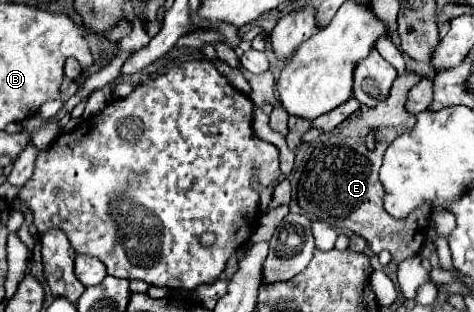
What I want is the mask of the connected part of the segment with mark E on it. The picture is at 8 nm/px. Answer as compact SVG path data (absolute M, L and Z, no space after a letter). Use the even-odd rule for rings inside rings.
M404 73L398 75L398 79L394 81L388 99L380 101L374 109L368 109L364 113L358 113L356 117L352 117L344 127L338 129L338 133L330 133L324 135L322 139L318 139L314 143L314 151L310 161L306 163L306 169L300 177L300 185L298 185L298 205L316 215L320 221L330 223L332 227L342 227L342 229L350 229L356 235L364 237L370 245L370 249L374 253L380 251L390 251L392 255L392 263L390 269L396 271L396 265L402 259L414 257L420 253L424 241L426 241L426 233L428 233L428 207L420 207L414 209L408 217L404 217L404 221L396 221L394 217L390 217L390 213L386 213L384 209L384 187L380 185L378 179L378 171L382 165L382 157L384 151L388 149L388 145L402 133L406 133L408 129L412 129L416 117L412 113L406 111L406 99L408 99L408 91L422 79L422 75L418 73ZM374 129L376 131L376 149L368 151L368 147L364 145L364 137L366 133Z

